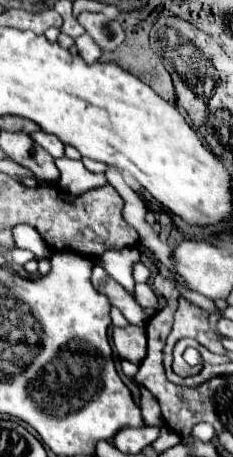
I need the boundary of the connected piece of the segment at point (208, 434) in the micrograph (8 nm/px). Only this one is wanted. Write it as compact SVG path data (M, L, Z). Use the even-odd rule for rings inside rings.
M197 423L189 437L197 437L201 441L211 441L215 437L215 429L213 429L211 423Z

